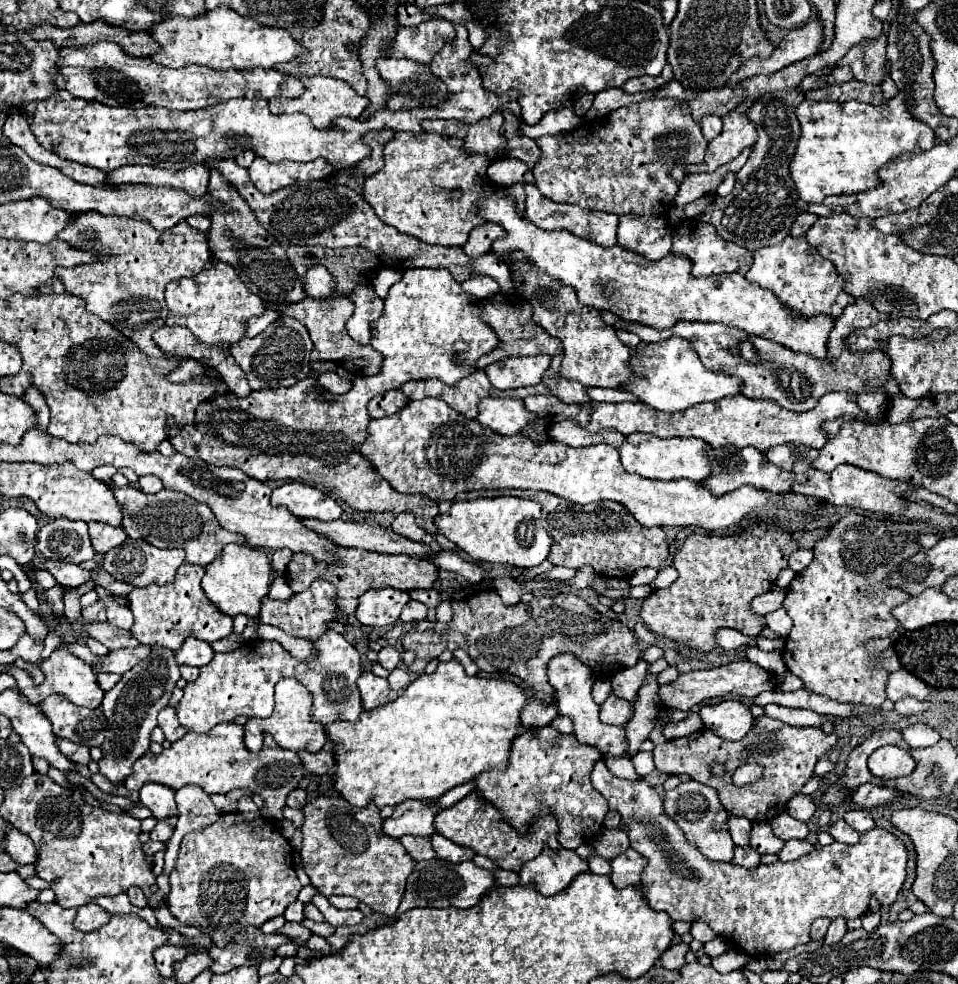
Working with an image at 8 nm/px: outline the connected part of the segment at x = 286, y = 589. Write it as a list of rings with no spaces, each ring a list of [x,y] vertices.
[[[278,576],[278,578],[274,578],[274,582],[272,582],[272,586],[270,586],[270,598],[274,598],[274,600],[288,600],[288,598],[292,598],[292,590],[290,590],[290,586],[286,584],[286,580],[282,578],[282,576]]]

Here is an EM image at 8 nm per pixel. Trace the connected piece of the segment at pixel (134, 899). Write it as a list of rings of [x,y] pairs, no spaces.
[[[130,887],[127,890],[127,894],[129,896],[130,902],[134,906],[148,906],[148,900],[146,900],[146,896],[144,896],[144,892],[142,892],[142,888],[139,887]]]

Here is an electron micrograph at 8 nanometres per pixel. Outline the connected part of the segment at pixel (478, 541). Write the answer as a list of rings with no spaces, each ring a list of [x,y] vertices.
[[[516,496],[476,498],[454,502],[446,514],[434,518],[434,526],[460,550],[482,562],[504,562],[518,568],[532,568],[546,560],[552,536],[540,522],[542,506]]]

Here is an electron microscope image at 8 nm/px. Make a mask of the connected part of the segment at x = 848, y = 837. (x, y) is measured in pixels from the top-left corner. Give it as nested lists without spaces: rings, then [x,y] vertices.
[[[838,820],[836,824],[832,824],[828,832],[830,832],[838,842],[844,842],[844,844],[856,844],[856,842],[860,842],[860,834],[858,834],[852,826],[848,826],[844,820]]]

